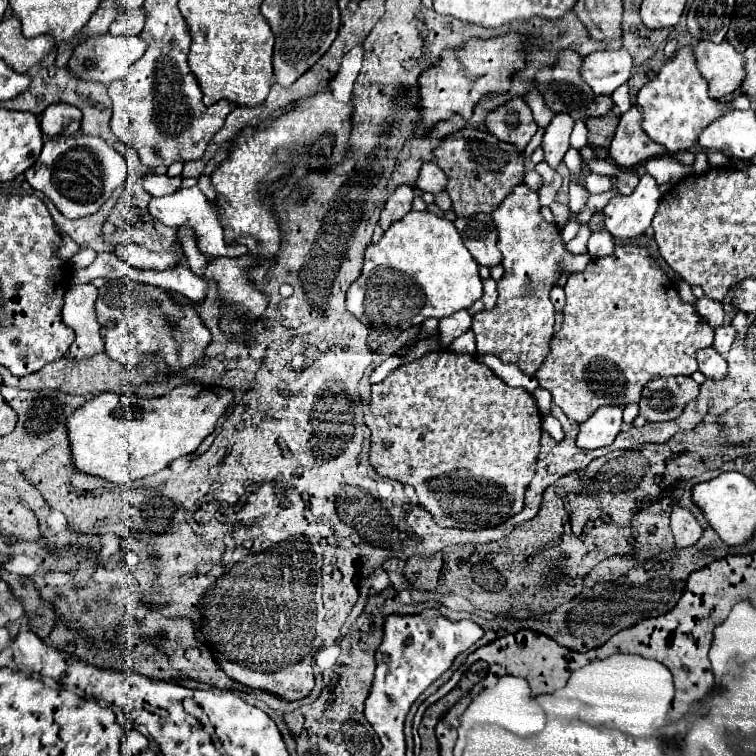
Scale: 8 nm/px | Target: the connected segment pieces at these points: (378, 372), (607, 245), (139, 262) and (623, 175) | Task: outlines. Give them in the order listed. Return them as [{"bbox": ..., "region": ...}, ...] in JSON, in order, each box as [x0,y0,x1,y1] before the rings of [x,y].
[{"bbox":[368,355,402,385],"region":[[[392,355],[392,357],[388,357],[388,359],[384,359],[372,373],[370,373],[370,377],[368,377],[368,381],[374,385],[374,383],[380,383],[390,371],[394,371],[394,369],[398,369],[402,365],[402,361],[400,361],[400,357],[396,357],[396,355]]]},{"bbox":[586,231,614,259],"region":[[[596,231],[596,233],[590,235],[586,247],[588,247],[588,255],[590,255],[592,259],[596,259],[596,257],[606,257],[606,255],[610,255],[612,249],[614,249],[612,235],[610,235],[608,231]]]},{"bbox":[114,243,180,269],"region":[[[134,243],[126,245],[114,245],[114,253],[128,261],[132,267],[144,267],[144,269],[166,269],[180,263],[176,257],[176,251],[164,251],[164,253],[152,253],[144,247],[138,247]]]},{"bbox":[614,169,640,195],"region":[[[616,169],[614,177],[616,177],[616,187],[618,187],[618,191],[623,195],[630,195],[640,181],[637,173],[626,171],[626,169]]]}]

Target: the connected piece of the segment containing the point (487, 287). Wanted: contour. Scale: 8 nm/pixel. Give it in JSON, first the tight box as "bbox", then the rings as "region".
{"bbox":[468,279,498,315],"region":[[[486,279],[484,281],[484,295],[478,301],[474,301],[474,305],[468,309],[468,313],[474,315],[474,313],[484,311],[484,309],[494,309],[496,307],[496,297],[498,297],[496,281],[494,279]]]}

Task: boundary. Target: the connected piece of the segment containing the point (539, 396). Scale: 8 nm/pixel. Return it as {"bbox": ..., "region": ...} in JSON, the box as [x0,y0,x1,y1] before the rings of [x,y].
{"bbox":[534,389,552,415],"region":[[[538,389],[538,391],[534,391],[534,399],[538,403],[540,413],[542,415],[550,415],[550,411],[552,411],[552,397],[550,397],[550,393],[546,389]]]}

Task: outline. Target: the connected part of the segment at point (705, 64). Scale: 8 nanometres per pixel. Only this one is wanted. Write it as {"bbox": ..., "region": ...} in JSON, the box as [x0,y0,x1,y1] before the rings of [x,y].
{"bbox":[696,41,744,99],"region":[[[700,41],[696,45],[698,69],[708,81],[708,95],[712,99],[722,99],[724,95],[740,89],[744,81],[744,57],[728,43],[720,45],[712,41]]]}

